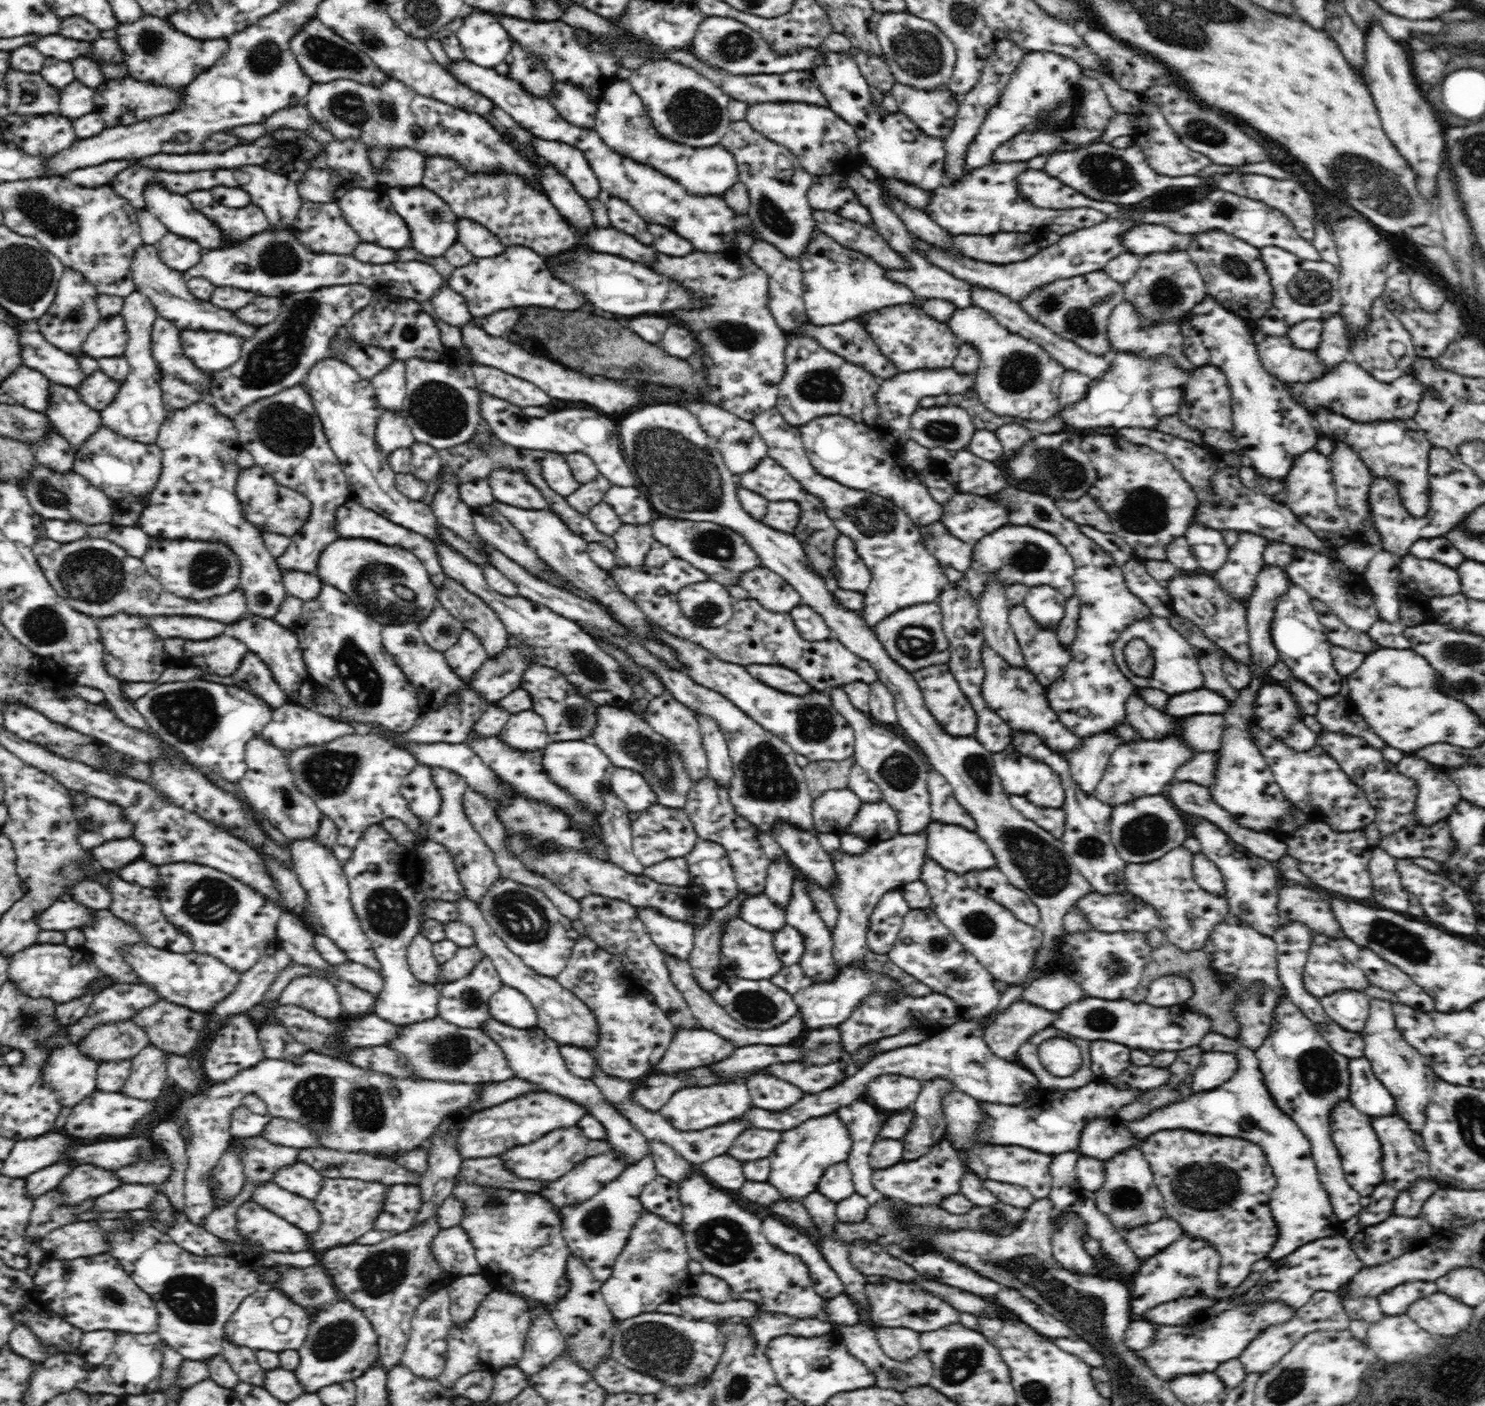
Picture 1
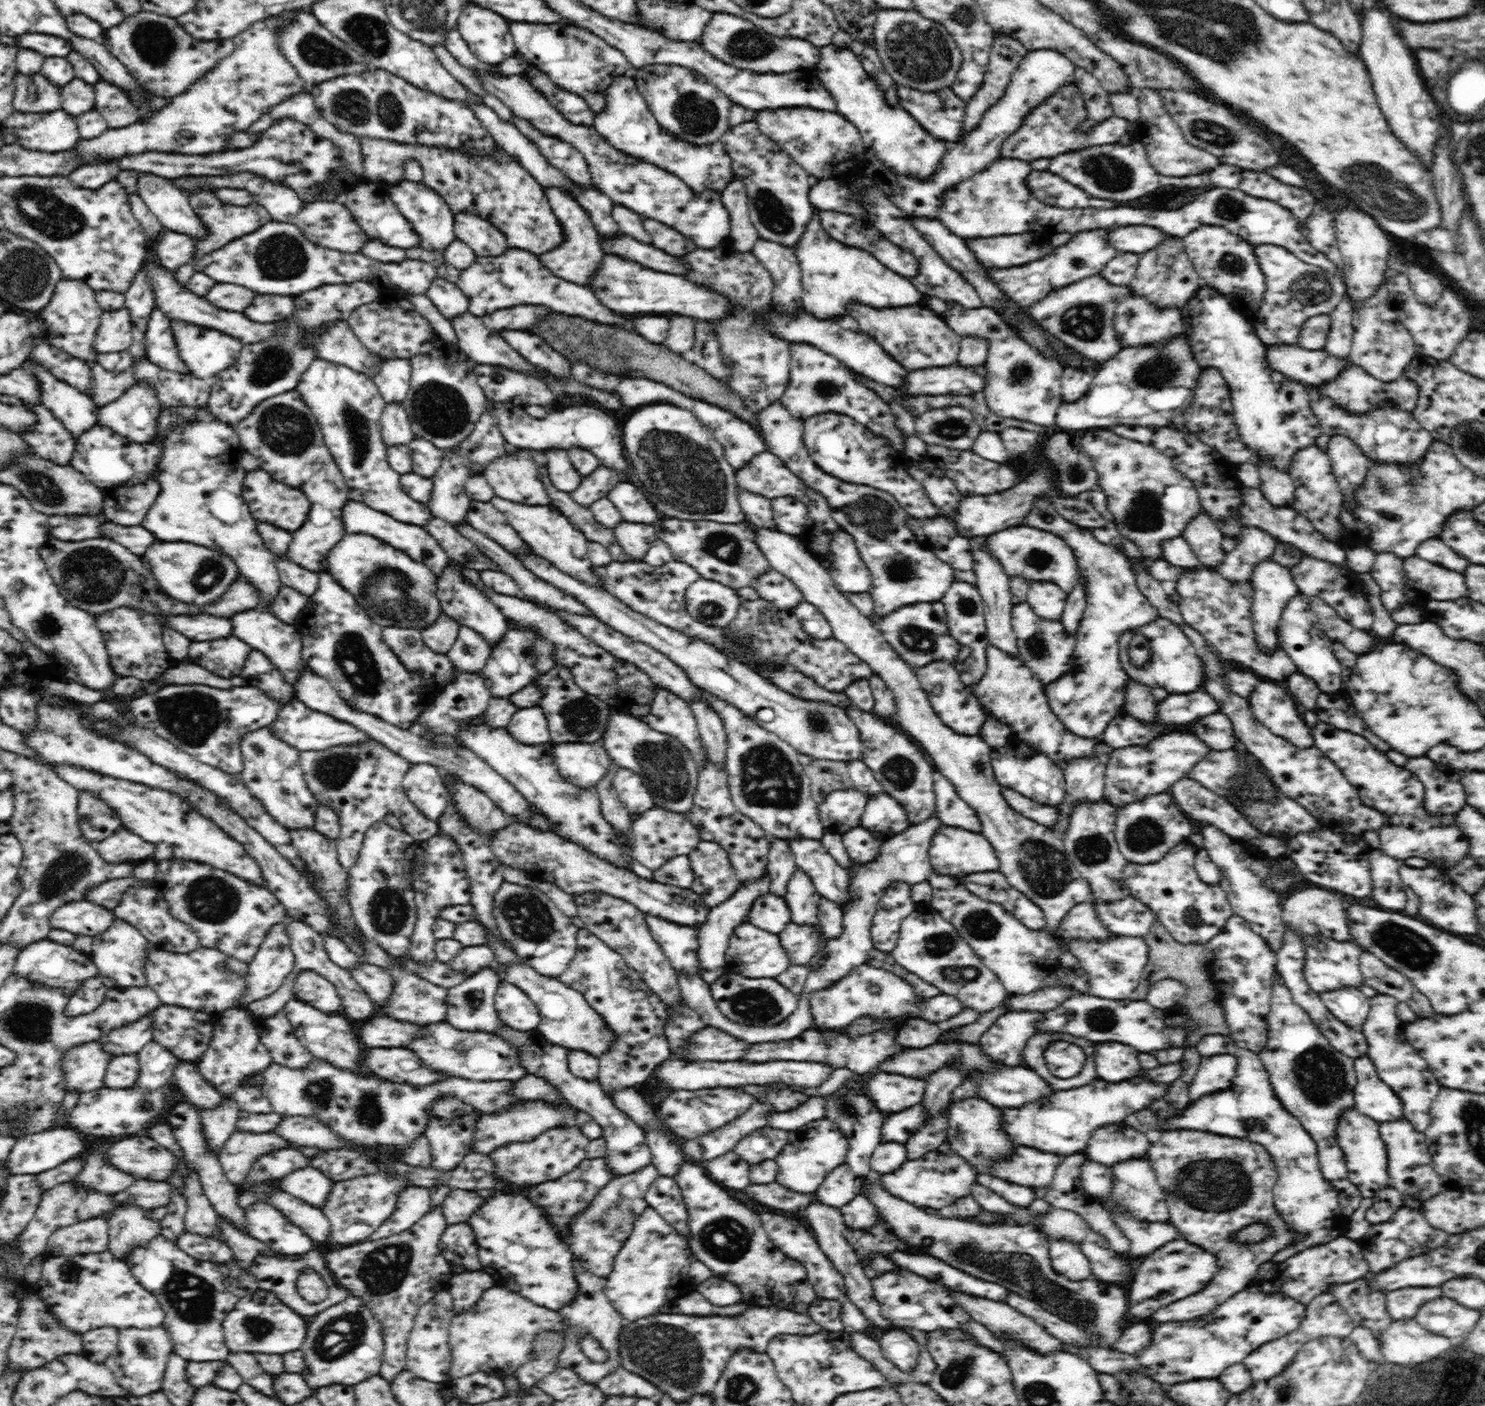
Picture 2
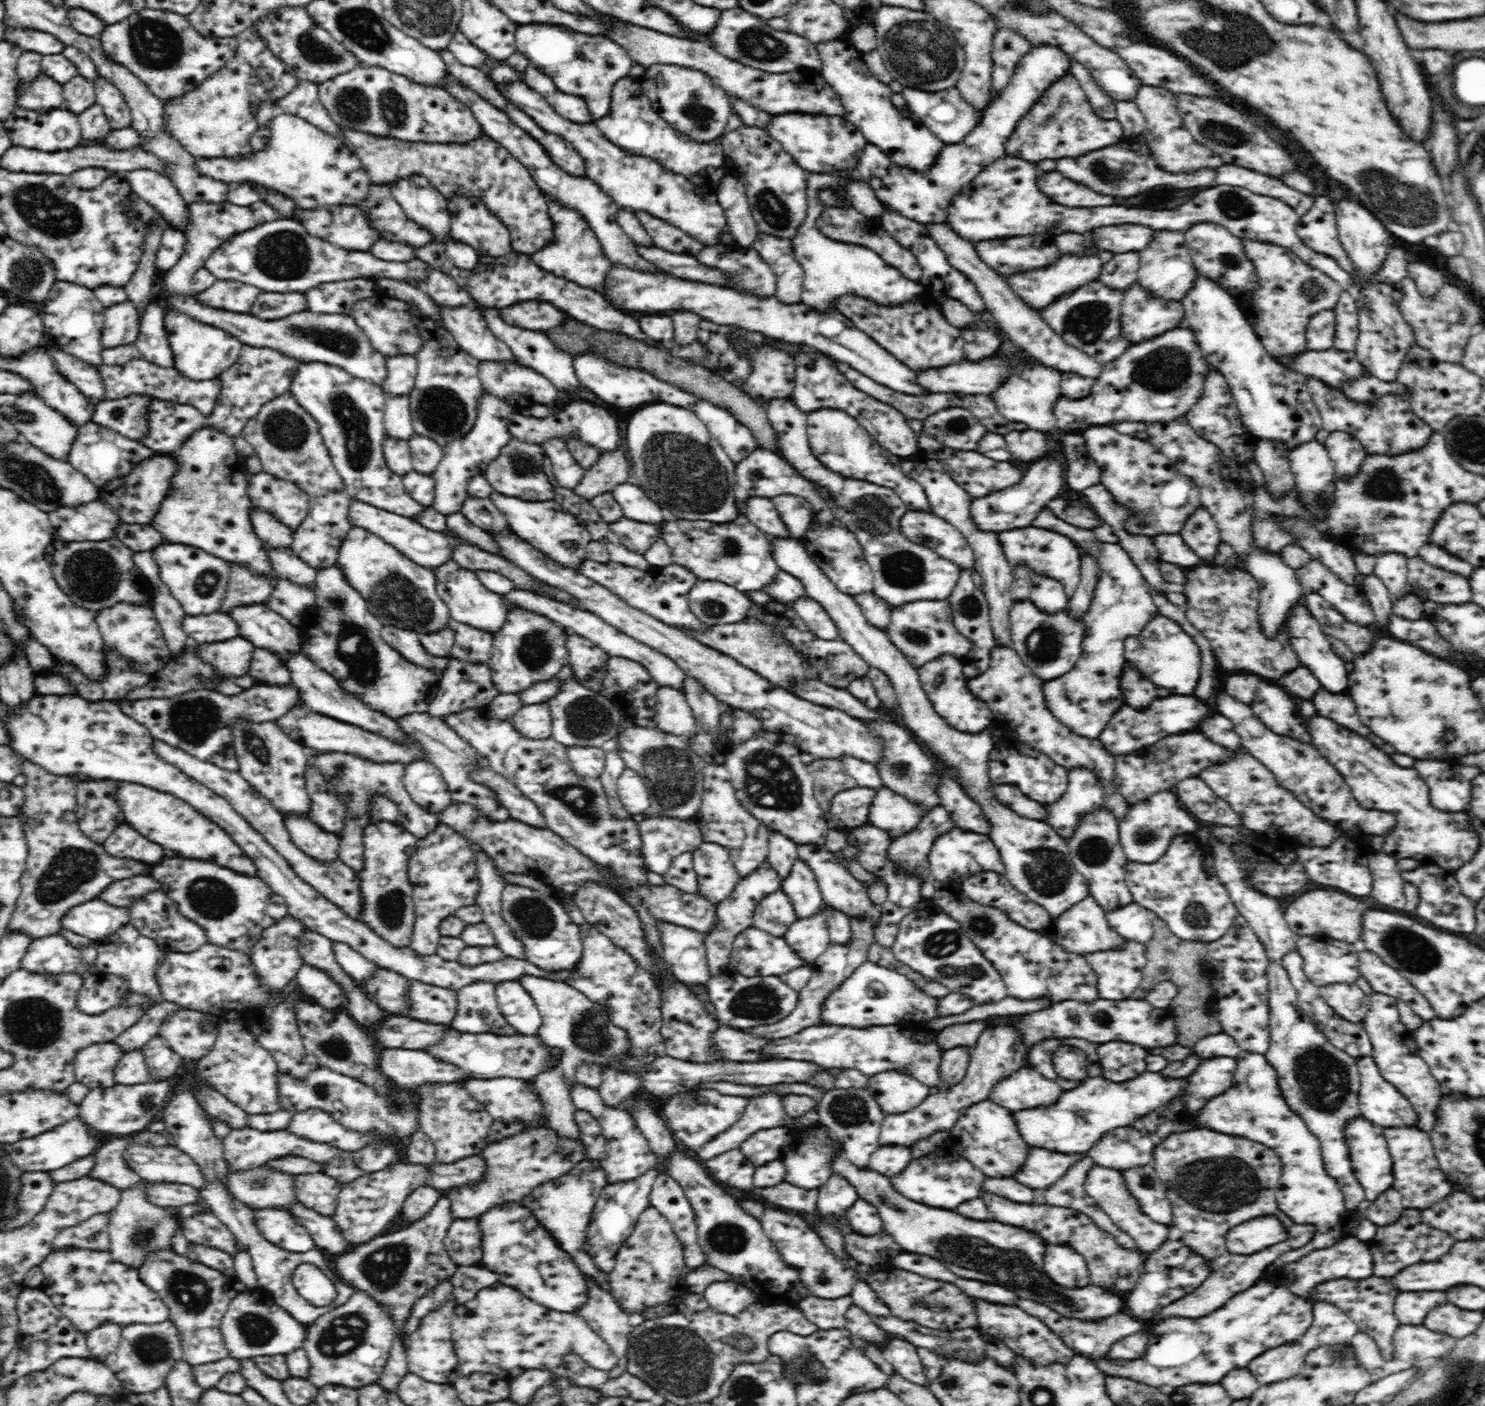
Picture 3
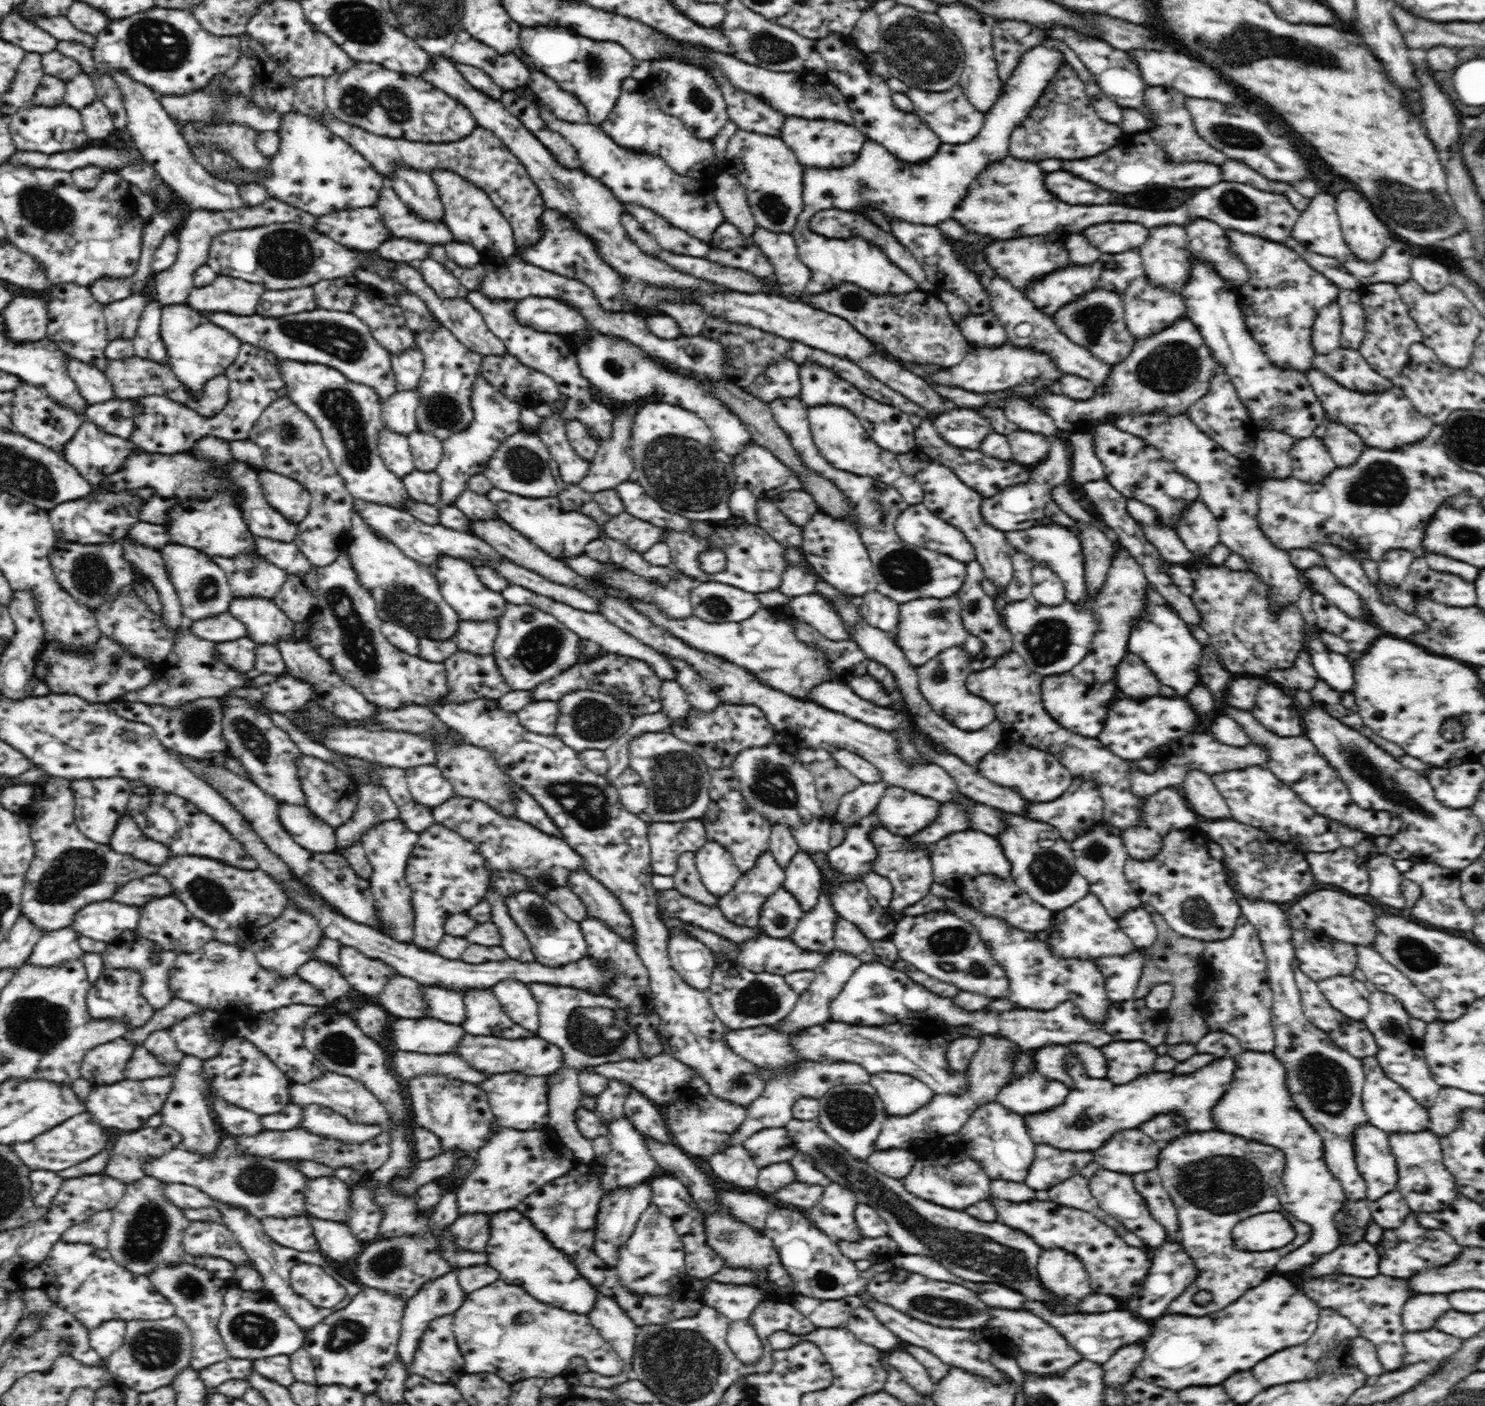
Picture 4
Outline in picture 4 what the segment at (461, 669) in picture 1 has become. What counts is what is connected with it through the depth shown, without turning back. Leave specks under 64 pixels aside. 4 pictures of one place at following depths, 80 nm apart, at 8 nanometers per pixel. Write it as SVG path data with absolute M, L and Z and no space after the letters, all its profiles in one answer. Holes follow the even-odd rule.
M492 620L492 622L461 621L458 623L454 636L458 651L476 656L492 655L498 629L498 620Z

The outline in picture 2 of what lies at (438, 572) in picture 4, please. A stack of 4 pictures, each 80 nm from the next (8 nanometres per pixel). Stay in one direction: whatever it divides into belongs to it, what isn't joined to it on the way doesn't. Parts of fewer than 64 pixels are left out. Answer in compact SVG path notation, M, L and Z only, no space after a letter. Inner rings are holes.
M448 564L442 570L442 574L437 577L437 599L440 601L444 613L460 623L461 626L467 626L484 636L492 649L504 638L509 622L503 612L492 604L492 601L483 592L472 586L471 582L466 580L461 572L451 564Z

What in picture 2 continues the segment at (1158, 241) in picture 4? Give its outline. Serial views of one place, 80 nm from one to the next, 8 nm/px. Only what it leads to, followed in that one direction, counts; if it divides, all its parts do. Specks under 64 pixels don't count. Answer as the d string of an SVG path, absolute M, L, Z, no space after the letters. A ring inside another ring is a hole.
M1170 238L1168 242L1160 244L1152 252L1146 252L1140 256L1137 271L1128 287L1133 294L1150 300L1156 309L1181 310L1186 307L1188 300L1192 300L1196 296L1198 288L1202 288L1203 285L1182 240Z

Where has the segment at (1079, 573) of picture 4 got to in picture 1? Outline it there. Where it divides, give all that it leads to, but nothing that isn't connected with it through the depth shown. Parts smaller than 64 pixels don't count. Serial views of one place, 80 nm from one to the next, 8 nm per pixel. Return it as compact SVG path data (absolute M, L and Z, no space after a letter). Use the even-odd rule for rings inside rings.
M1004 525L975 542L970 566L965 577L951 582L946 588L965 588L974 600L980 600L986 584L999 582L1006 587L1012 583L1027 587L1048 585L1061 592L1066 599L1075 594L1075 562L1065 546L1052 534L1024 525Z

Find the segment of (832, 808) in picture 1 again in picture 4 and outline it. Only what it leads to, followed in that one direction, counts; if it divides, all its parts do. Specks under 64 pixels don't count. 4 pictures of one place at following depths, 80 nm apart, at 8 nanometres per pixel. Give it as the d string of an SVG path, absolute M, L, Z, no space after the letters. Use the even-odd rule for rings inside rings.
M882 780L875 784L862 784L858 789L844 794L840 797L838 808L831 817L832 823L850 826L856 824L860 818L872 814L888 787Z

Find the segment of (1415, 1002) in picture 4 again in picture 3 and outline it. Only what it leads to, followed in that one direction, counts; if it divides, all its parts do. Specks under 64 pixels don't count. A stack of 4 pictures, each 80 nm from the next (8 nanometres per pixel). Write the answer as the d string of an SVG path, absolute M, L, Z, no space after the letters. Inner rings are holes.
M1369 950L1359 952L1359 971L1373 991L1400 998L1423 1020L1432 1020L1436 1014L1429 1000L1393 966L1386 964Z

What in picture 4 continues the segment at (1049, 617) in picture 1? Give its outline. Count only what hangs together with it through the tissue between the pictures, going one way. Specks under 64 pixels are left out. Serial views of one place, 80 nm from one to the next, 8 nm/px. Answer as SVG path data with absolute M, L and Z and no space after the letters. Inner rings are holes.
M1036 562L1029 578L1033 579L1031 595L1044 606L1058 606L1065 597L1064 583L1048 567Z

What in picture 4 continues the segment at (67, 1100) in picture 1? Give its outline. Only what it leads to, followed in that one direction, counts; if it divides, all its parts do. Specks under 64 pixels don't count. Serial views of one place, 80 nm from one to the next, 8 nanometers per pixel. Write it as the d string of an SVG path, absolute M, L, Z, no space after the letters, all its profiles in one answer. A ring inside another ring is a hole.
M124 1037L91 1048L82 1059L80 1076L101 1088L124 1080L126 1063L135 1048L136 1044L130 1044Z

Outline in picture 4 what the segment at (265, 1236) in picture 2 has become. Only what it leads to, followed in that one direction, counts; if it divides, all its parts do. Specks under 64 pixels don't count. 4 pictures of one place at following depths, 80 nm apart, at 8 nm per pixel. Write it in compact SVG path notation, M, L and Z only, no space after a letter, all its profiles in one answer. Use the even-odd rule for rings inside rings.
M305 1216L260 1219L265 1233L278 1244L299 1251L319 1251L317 1238Z

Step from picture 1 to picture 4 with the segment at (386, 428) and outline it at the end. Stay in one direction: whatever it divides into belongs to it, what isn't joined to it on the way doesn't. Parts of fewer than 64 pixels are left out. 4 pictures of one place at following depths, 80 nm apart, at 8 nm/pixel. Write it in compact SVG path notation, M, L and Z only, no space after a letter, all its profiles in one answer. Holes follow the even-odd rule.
M417 388L396 391L392 396L381 402L382 418L385 428L398 434L408 435L416 431L415 410L419 401Z

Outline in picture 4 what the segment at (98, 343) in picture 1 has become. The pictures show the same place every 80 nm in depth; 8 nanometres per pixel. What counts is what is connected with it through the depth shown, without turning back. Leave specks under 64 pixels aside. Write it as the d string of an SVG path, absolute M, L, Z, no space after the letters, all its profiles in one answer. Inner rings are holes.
M151 294L131 295L125 300L104 305L104 317L106 319L108 340L125 338L132 340L136 336L138 324L146 304L149 304Z

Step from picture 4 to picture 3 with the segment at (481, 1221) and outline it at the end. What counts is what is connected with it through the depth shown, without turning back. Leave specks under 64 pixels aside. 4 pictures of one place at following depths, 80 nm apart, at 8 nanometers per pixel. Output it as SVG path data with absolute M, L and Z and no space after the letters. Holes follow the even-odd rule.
M477 1218L455 1220L443 1243L457 1267L480 1266L483 1256L482 1231Z

